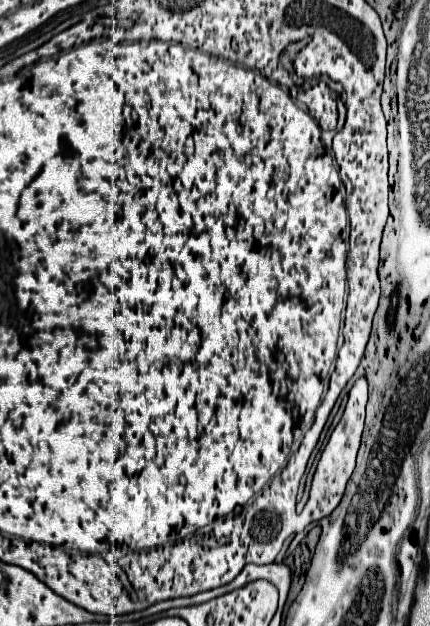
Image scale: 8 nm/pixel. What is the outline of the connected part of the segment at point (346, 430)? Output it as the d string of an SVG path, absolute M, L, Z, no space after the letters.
M363 376L353 384L345 412L343 412L339 424L335 426L335 430L331 432L331 438L319 458L319 464L317 464L317 470L315 470L315 476L311 482L309 500L307 500L302 512L298 513L301 528L305 528L309 522L315 522L315 520L329 516L337 508L337 504L341 502L341 496L345 492L345 484L353 474L355 456L357 456L357 450L361 444L361 432L363 432L363 422L365 422L365 404L367 404L367 378Z

